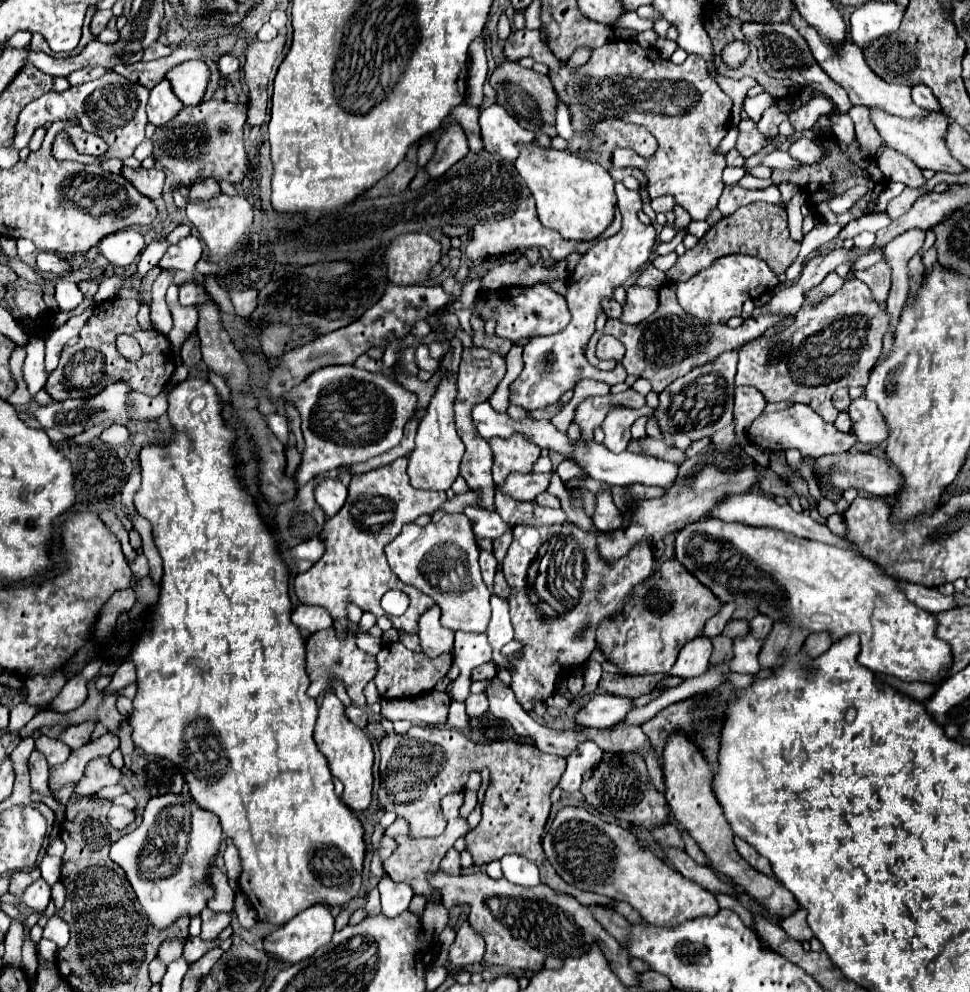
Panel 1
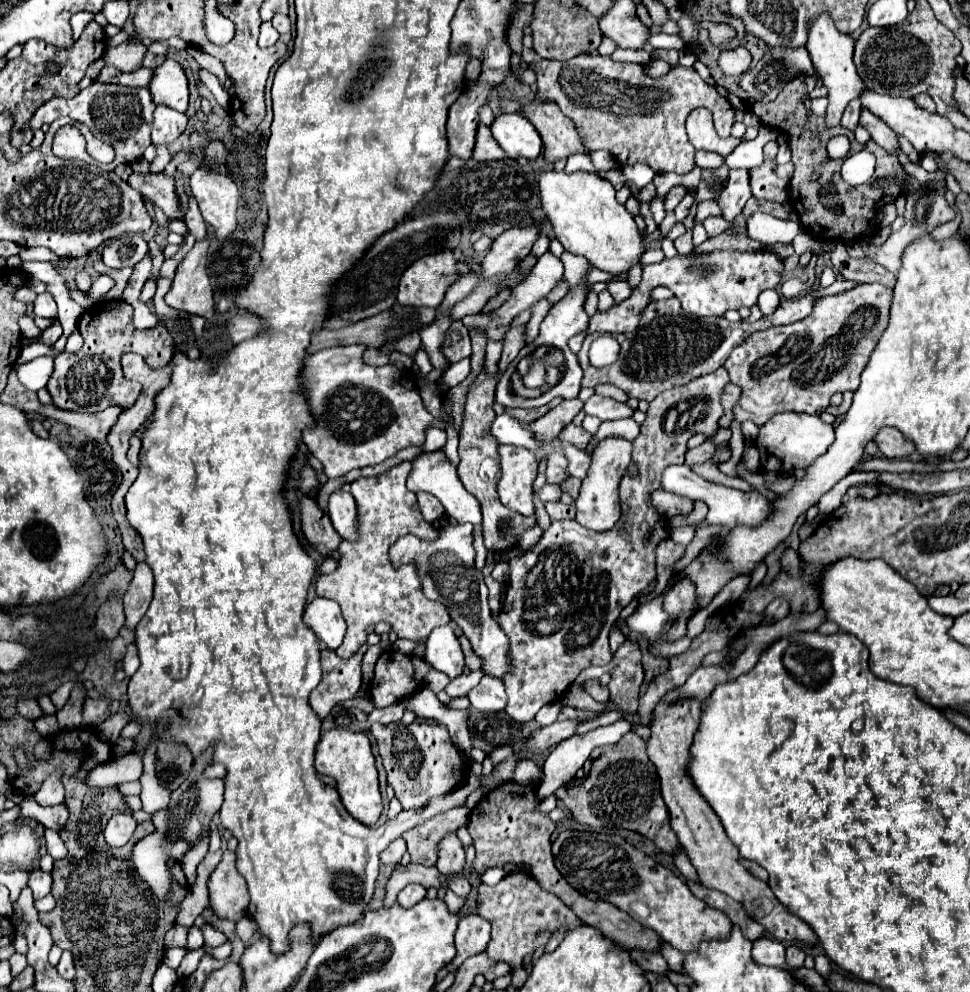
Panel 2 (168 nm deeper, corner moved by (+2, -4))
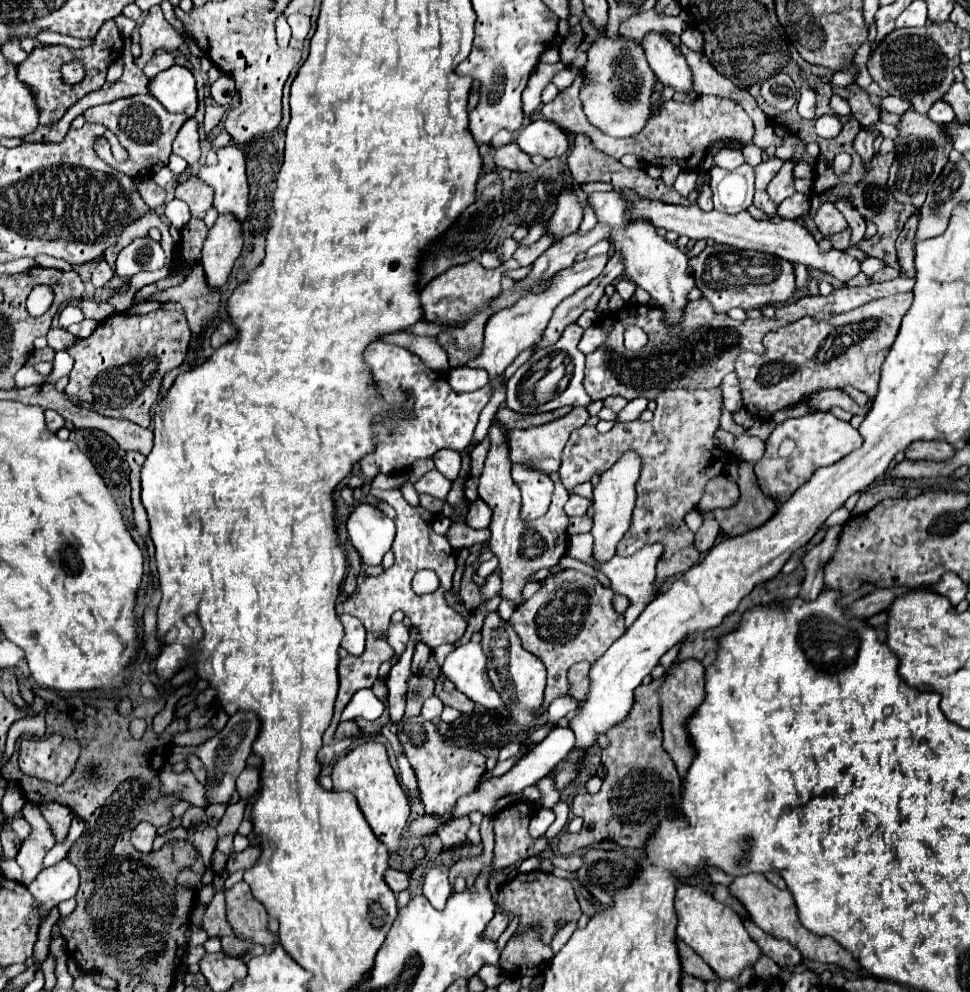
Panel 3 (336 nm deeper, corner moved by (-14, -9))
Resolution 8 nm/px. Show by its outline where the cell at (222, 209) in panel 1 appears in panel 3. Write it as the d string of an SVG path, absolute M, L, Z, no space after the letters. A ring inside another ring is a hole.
M228 145L228 147L220 147L216 149L218 155L218 163L216 165L204 165L198 171L198 177L202 181L208 181L208 185L216 191L214 195L214 207L218 209L218 213L232 213L236 215L240 221L246 219L248 215L248 181L246 181L246 157L244 153L236 147L236 145Z

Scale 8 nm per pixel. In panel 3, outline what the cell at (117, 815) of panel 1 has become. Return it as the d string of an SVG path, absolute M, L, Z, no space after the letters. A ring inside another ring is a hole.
M140 823L134 831L132 831L132 845L140 851L140 853L150 853L152 851L152 843L156 837L156 827L150 823Z

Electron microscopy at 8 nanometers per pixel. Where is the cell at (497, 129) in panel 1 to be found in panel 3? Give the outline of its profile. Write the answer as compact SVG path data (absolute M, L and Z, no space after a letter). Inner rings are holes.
M536 119L524 127L516 139L520 149L528 155L542 155L544 159L562 157L568 147L568 133L546 119Z

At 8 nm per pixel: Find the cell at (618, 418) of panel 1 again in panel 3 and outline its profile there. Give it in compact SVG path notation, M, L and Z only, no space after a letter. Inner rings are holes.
M626 453L622 455L622 459L610 467L608 471L604 471L600 475L600 483L594 487L594 525L592 525L592 537L594 537L594 547L592 547L592 555L596 559L598 565L610 561L616 555L616 545L618 541L624 537L624 533L630 527L630 519L632 519L632 509L634 509L634 501L636 501L636 481L640 477L640 457L636 453Z

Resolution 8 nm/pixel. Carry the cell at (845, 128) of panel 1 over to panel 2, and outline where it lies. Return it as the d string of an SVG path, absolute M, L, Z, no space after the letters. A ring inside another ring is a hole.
M818 14L808 28L808 42L806 42L806 50L810 52L812 64L816 68L816 72L822 78L822 84L828 88L828 110L826 110L826 124L828 128L840 126L842 120L842 112L846 108L846 104L854 98L860 96L860 92L866 88L864 82L860 80L854 62L852 62L852 52L854 52L854 38L850 34L838 32L834 26L834 20L828 14Z

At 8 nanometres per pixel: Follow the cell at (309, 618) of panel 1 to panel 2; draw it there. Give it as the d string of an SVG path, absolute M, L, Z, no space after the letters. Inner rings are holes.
M316 598L306 604L304 624L314 628L316 636L330 648L336 650L346 634L346 622L340 614L340 606L326 598Z

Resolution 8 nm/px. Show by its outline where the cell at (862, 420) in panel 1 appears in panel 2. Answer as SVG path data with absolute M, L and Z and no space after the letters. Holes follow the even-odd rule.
M880 428L880 432L872 438L872 442L878 446L878 450L886 458L904 458L914 452L912 442L908 442L896 428Z

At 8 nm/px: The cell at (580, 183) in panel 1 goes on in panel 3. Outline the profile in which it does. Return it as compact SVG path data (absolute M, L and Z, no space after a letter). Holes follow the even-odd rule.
M616 191L592 193L588 197L588 203L596 209L598 223L606 223L612 227L612 243L616 245L616 251L622 251L624 255L626 277L652 295L654 303L664 311L664 323L674 325L676 321L680 321L680 317L684 317L684 305L688 303L688 293L694 287L692 275L686 273L688 271L686 253L682 253L676 245L660 237L648 221L626 223L624 217L628 203L620 197L620 193Z

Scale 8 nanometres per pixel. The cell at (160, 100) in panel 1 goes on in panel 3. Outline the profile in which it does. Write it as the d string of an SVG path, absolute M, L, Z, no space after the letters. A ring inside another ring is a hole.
M188 119L182 129L176 135L174 141L174 153L188 161L188 165L194 165L200 159L200 137L198 137L198 123L194 119Z

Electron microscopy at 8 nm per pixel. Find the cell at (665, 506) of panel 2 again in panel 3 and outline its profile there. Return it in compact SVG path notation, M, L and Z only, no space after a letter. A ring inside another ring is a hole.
M742 461L738 467L738 475L742 475L740 501L730 509L716 509L714 511L714 517L720 523L720 529L728 537L744 535L744 533L764 525L764 521L772 519L778 509L776 503L760 491L756 477L754 477L754 471L752 471L752 463Z

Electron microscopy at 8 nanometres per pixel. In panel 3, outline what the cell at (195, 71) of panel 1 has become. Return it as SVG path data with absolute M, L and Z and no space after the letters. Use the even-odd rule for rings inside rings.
M180 65L166 69L150 79L150 95L156 97L166 111L186 113L192 117L198 107L194 75Z

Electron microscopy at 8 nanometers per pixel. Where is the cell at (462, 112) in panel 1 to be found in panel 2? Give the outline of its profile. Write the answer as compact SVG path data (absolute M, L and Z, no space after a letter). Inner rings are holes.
M480 124L476 132L476 146L474 146L474 160L476 162L486 162L486 160L502 160L506 154L500 150L496 140L490 134L490 128Z

